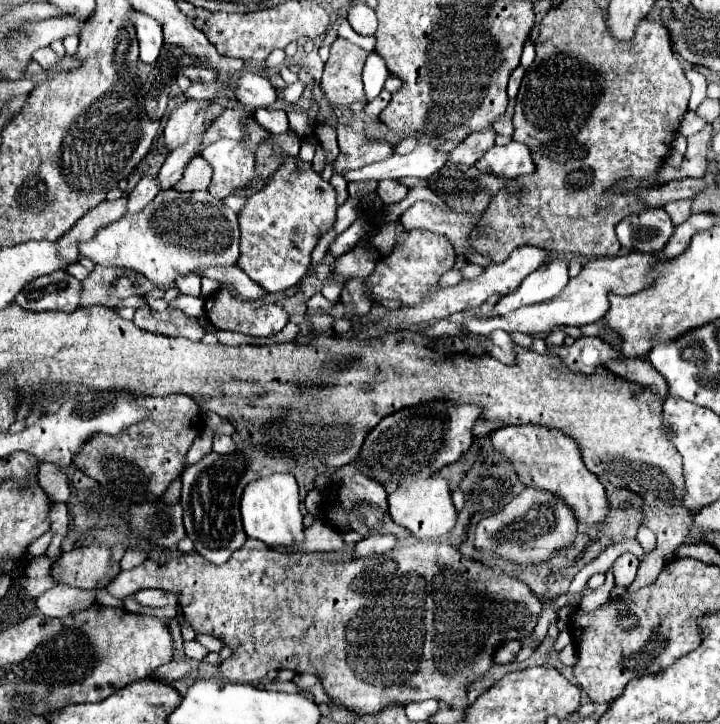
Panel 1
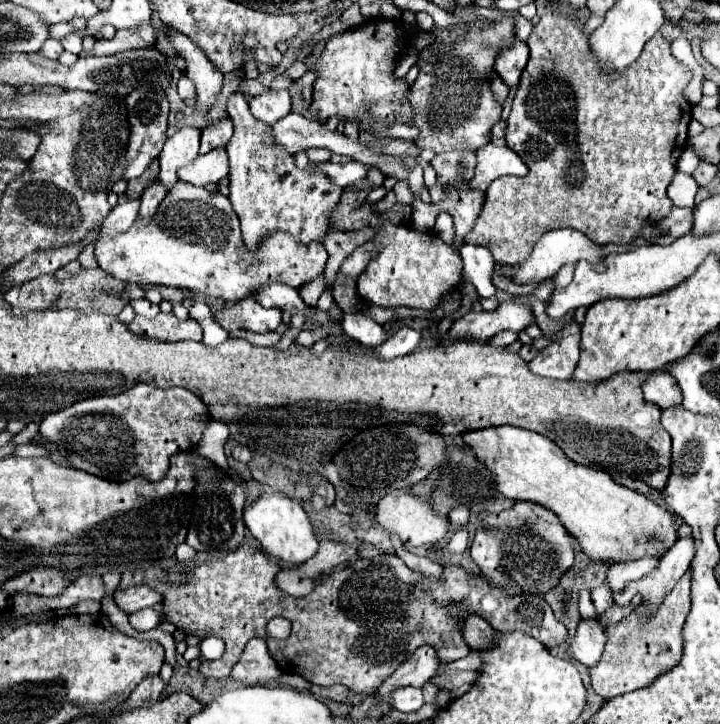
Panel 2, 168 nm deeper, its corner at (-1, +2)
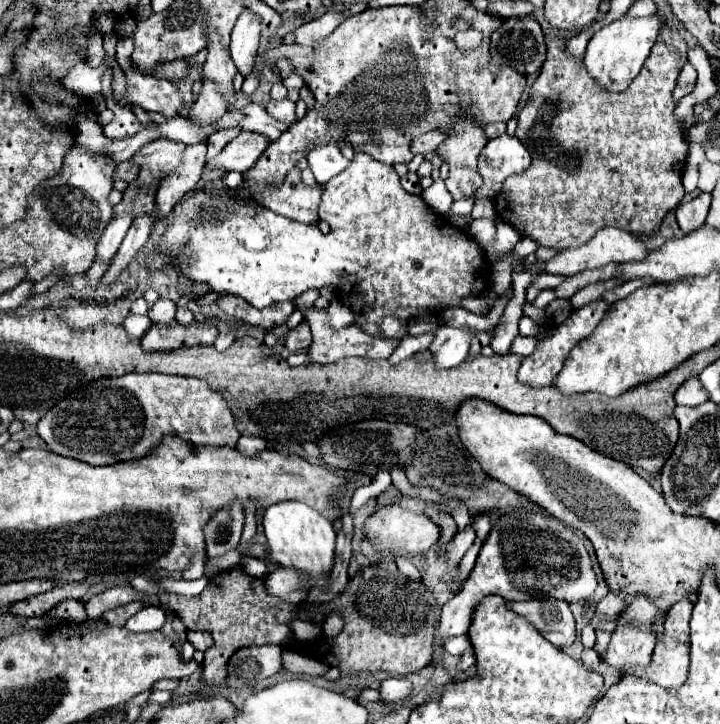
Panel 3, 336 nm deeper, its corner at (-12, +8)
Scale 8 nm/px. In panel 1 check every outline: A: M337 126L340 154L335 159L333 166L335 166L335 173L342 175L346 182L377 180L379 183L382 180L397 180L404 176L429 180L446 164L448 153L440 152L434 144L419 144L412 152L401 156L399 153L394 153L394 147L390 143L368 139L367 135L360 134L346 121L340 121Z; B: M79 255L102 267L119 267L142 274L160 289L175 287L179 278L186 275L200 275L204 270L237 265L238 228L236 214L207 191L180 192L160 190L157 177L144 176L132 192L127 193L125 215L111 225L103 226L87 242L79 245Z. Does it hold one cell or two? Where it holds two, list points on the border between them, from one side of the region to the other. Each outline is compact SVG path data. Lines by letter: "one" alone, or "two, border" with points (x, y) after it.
A: two, border (393, 153), (379, 161), (346, 169), (342, 174)
B: two, border (161, 191), (141, 210), (130, 216), (128, 214), (125, 215)

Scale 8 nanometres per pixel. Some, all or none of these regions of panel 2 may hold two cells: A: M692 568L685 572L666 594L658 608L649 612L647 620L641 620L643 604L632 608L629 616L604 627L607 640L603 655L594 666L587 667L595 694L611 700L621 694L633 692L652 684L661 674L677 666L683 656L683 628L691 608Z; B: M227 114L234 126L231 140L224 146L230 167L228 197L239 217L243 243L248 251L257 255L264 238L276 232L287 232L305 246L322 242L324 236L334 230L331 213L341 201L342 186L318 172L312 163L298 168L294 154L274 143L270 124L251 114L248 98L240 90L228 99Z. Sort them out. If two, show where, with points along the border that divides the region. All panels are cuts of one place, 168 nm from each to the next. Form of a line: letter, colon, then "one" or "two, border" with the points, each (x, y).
A: one
B: one

